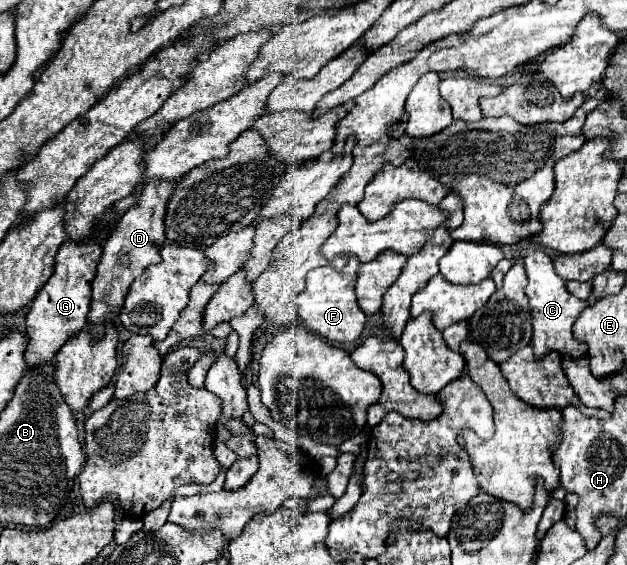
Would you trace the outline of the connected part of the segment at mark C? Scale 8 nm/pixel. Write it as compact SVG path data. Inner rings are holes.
M532 251L524 259L528 285L526 285L526 297L530 299L530 315L532 315L532 349L536 357L546 357L548 353L556 351L570 359L582 359L586 357L584 345L574 337L572 325L578 319L578 315L588 307L586 301L580 301L572 297L566 291L566 283L556 275L552 259L544 251Z

